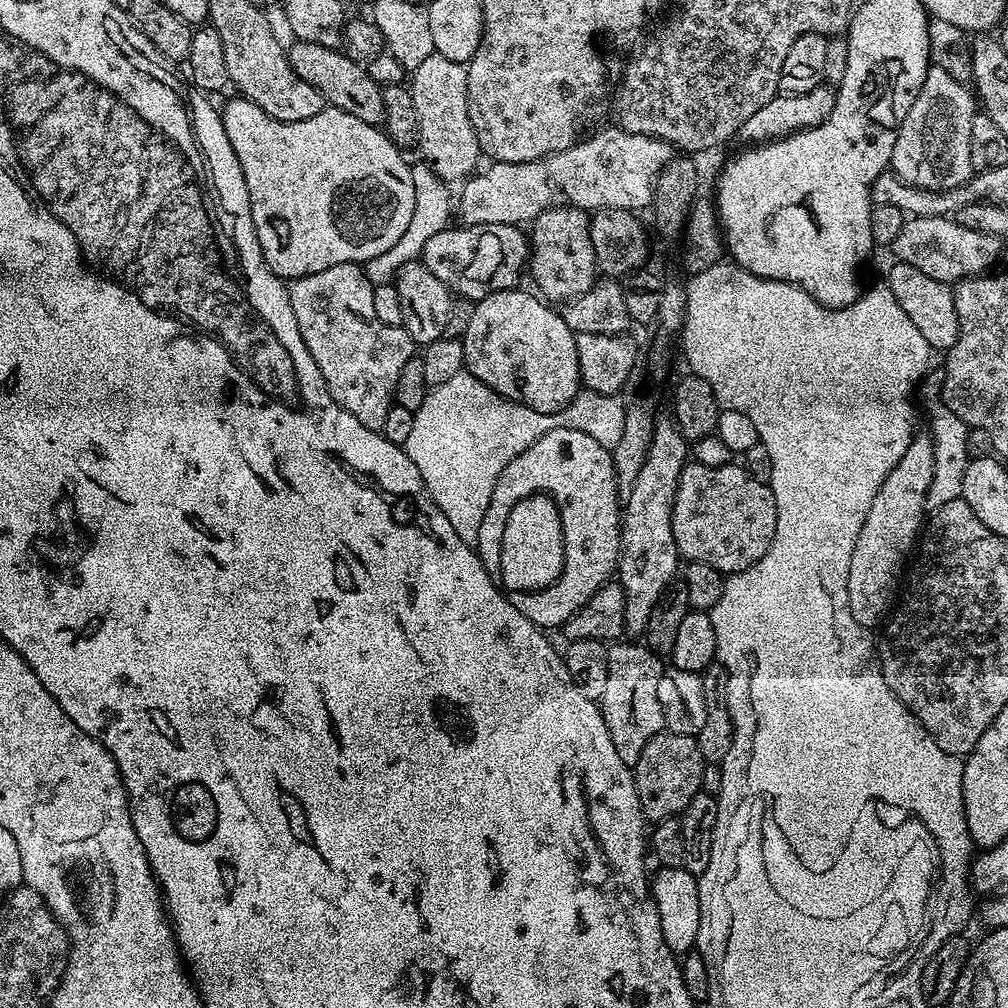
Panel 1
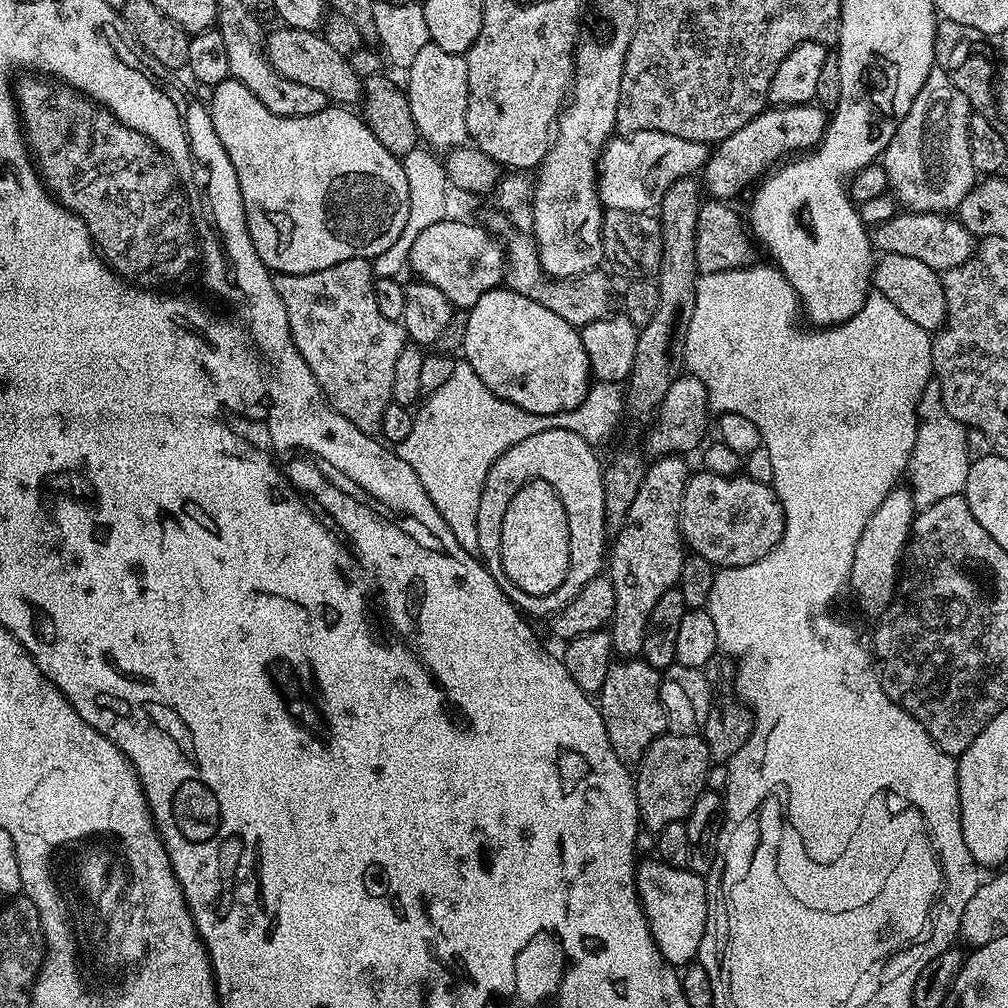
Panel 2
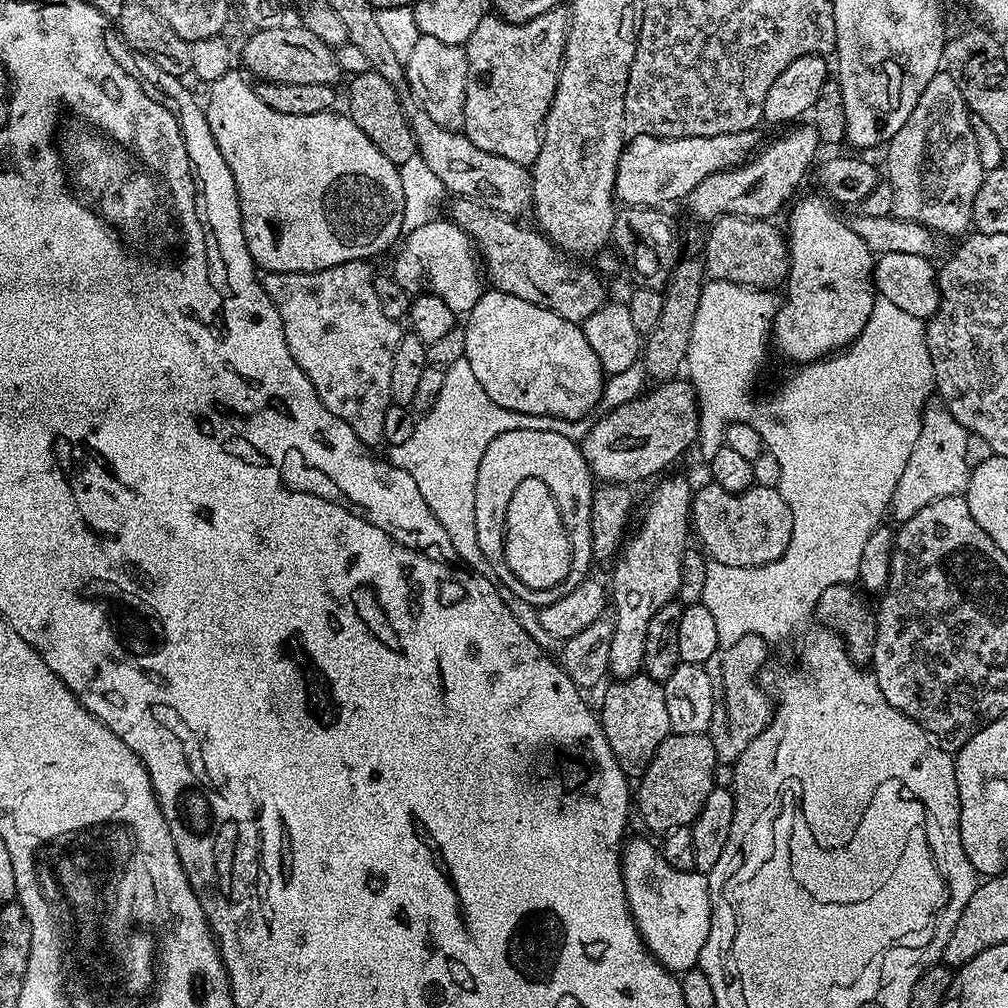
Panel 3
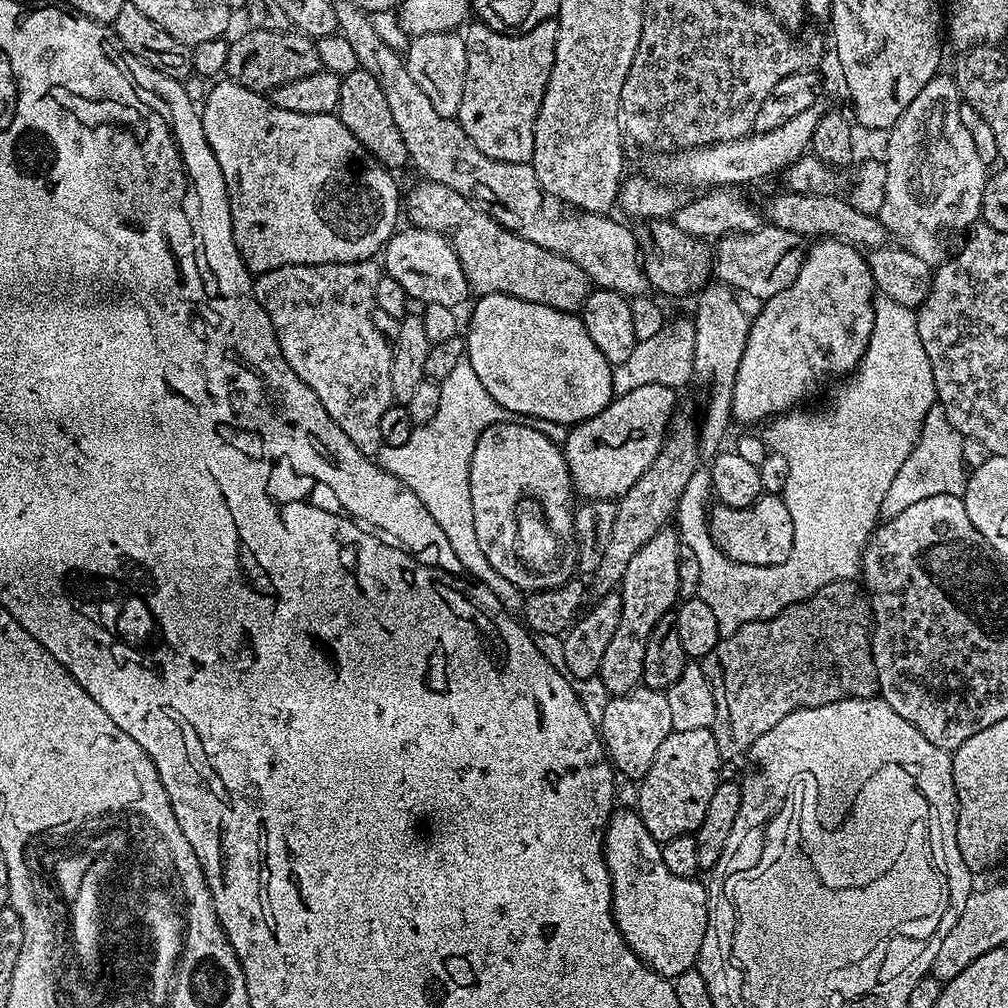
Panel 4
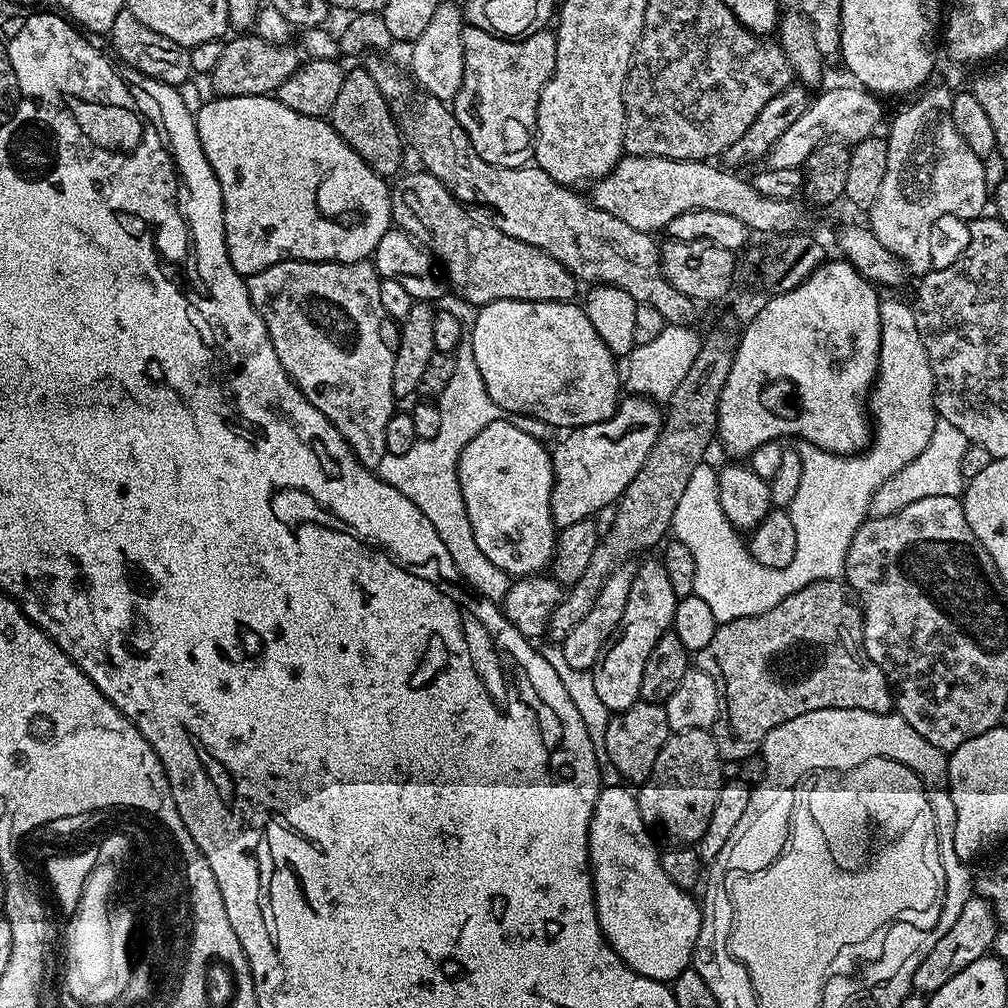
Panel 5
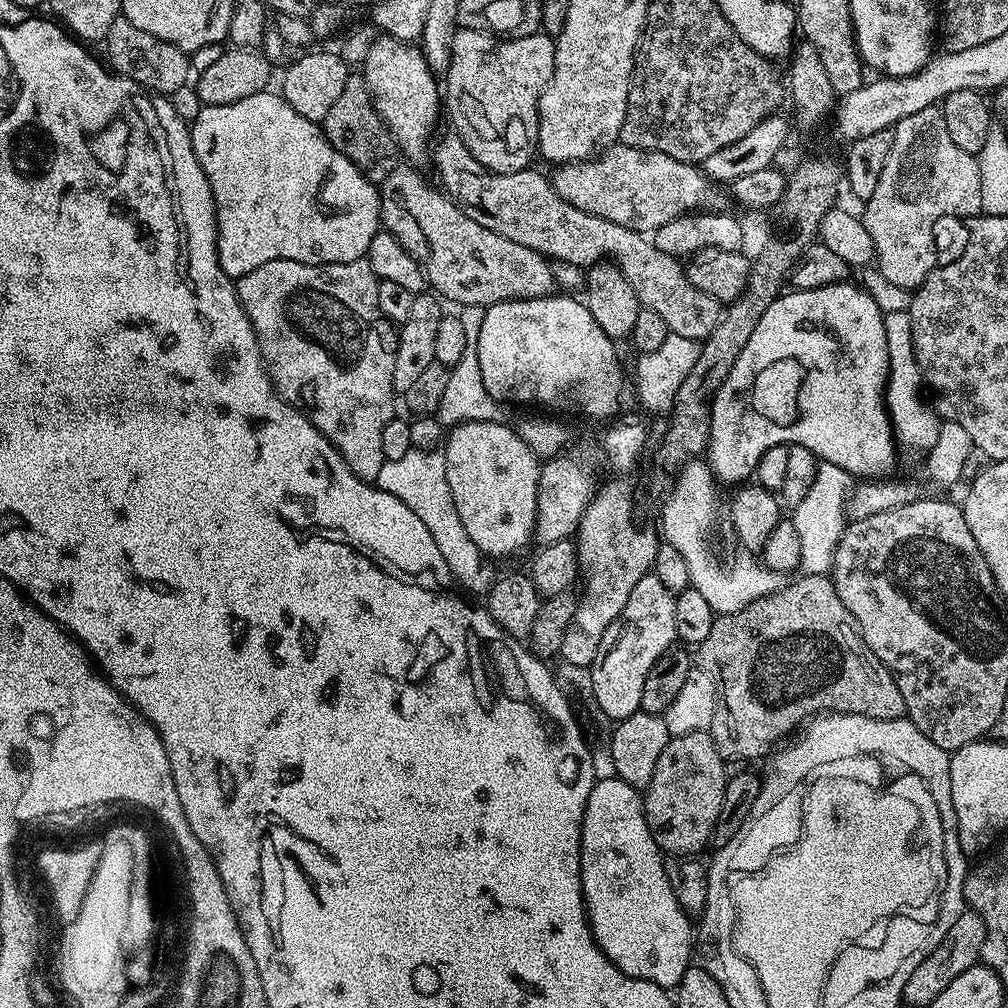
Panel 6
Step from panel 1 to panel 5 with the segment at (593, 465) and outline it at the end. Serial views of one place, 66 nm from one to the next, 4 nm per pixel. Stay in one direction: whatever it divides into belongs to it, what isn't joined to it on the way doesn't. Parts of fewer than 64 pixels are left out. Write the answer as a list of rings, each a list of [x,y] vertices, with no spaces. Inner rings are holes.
[[[501,418],[490,422],[490,426],[478,430],[478,434],[474,434],[474,438],[470,438],[470,442],[462,450],[458,462],[458,482],[462,486],[462,502],[466,502],[466,514],[470,518],[470,526],[474,529],[474,538],[478,542],[478,550],[482,550],[482,554],[486,554],[486,558],[490,558],[490,562],[494,562],[494,566],[498,566],[503,572],[507,572],[509,577],[519,578],[521,576],[531,576],[549,567],[556,547],[558,526],[552,520],[552,507],[550,506],[550,498],[552,497],[552,457],[549,449],[541,441],[535,440],[528,432],[527,427],[520,425],[519,428],[518,425],[511,424],[508,420],[511,419]]]

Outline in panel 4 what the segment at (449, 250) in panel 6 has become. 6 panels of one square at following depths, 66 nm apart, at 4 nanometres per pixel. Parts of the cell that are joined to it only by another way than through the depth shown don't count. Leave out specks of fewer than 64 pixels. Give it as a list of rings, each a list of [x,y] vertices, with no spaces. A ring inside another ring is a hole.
[[[433,180],[419,182],[406,192],[406,216],[417,228],[434,230],[448,237],[462,262],[469,289],[477,297],[506,294],[526,302],[550,306],[573,314],[584,307],[590,291],[588,275],[570,258],[554,254],[534,242],[503,228],[485,209],[475,205],[458,190]]]

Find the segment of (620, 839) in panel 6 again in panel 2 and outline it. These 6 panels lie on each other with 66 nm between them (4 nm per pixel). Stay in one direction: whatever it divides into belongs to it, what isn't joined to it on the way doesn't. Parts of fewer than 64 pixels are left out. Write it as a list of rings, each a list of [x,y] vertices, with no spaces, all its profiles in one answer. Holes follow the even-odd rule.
[[[659,858],[641,859],[636,865],[636,893],[648,919],[650,934],[660,953],[673,966],[687,966],[697,959],[708,917],[708,884],[688,868],[675,868]]]

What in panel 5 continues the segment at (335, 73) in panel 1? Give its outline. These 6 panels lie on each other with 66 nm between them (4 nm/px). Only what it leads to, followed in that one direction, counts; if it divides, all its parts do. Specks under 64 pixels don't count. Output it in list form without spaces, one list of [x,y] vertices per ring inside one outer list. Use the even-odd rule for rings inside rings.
[[[236,34],[232,41],[229,39],[225,43],[222,58],[210,74],[213,93],[216,96],[266,96],[275,93],[276,88],[301,66],[301,53],[293,48],[288,44],[268,44],[254,34]]]

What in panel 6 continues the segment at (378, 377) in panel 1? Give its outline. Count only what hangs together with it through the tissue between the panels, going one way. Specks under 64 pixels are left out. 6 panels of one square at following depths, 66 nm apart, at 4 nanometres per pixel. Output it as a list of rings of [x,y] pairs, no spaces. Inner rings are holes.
[[[361,258],[349,264],[303,264],[293,260],[275,260],[266,262],[266,266],[258,266],[258,270],[250,270],[250,274],[239,277],[235,281],[236,293],[240,299],[240,305],[250,318],[252,329],[256,335],[256,341],[260,344],[260,357],[265,362],[266,371],[272,377],[272,383],[276,385],[277,392],[297,408],[307,412],[312,419],[312,424],[318,426],[320,433],[334,445],[342,454],[342,458],[354,470],[358,478],[369,482],[375,482],[378,478],[378,470],[382,470],[385,459],[382,454],[382,430],[386,430],[386,422],[394,419],[392,412],[398,404],[397,393],[392,391],[392,379],[394,378],[394,358],[396,357],[396,345],[398,332],[392,321],[387,320],[378,306],[378,286],[380,281],[376,279],[374,270],[368,265],[367,259]]]

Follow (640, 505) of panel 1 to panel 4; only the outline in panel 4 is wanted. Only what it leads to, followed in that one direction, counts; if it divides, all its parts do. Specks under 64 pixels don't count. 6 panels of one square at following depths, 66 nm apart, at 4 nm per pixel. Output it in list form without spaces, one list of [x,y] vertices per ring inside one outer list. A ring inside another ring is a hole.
[[[665,526],[661,532],[654,534],[646,546],[630,558],[630,566],[626,566],[626,574],[620,580],[618,595],[622,602],[622,618],[618,618],[618,630],[614,630],[614,638],[610,638],[610,646],[606,646],[606,654],[602,658],[599,670],[602,686],[612,696],[620,696],[631,688],[637,687],[643,678],[643,659],[646,644],[651,631],[662,617],[677,607],[680,591],[678,590],[678,554],[681,541],[671,527]]]

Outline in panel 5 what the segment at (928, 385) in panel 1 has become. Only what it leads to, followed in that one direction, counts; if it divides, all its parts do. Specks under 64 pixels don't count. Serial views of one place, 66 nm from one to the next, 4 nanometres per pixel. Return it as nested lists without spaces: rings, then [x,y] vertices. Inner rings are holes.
[[[937,419],[934,426],[934,434],[930,434],[930,442],[924,444],[922,454],[914,458],[898,474],[894,474],[878,490],[872,492],[872,501],[868,507],[868,516],[889,516],[898,514],[898,510],[906,510],[910,502],[918,502],[922,498],[938,498],[939,496],[959,497],[966,487],[966,481],[962,474],[962,454],[966,454],[969,440],[958,426],[950,422]]]

